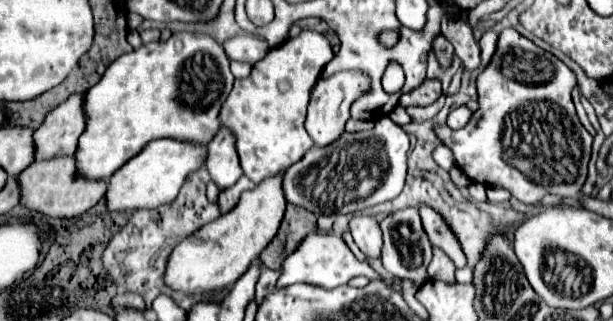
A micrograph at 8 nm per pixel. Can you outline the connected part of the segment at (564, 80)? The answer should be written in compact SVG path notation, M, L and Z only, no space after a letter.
M504 28L498 38L498 50L492 56L490 66L478 76L476 84L480 108L472 114L470 122L460 130L450 130L448 126L436 128L438 138L442 138L442 142L454 152L458 168L470 180L480 182L484 186L500 184L524 204L538 204L544 194L580 198L580 188L588 174L592 136L580 124L572 104L572 90L574 86L578 86L576 74L560 58L534 46L534 42L522 36L518 30Z

